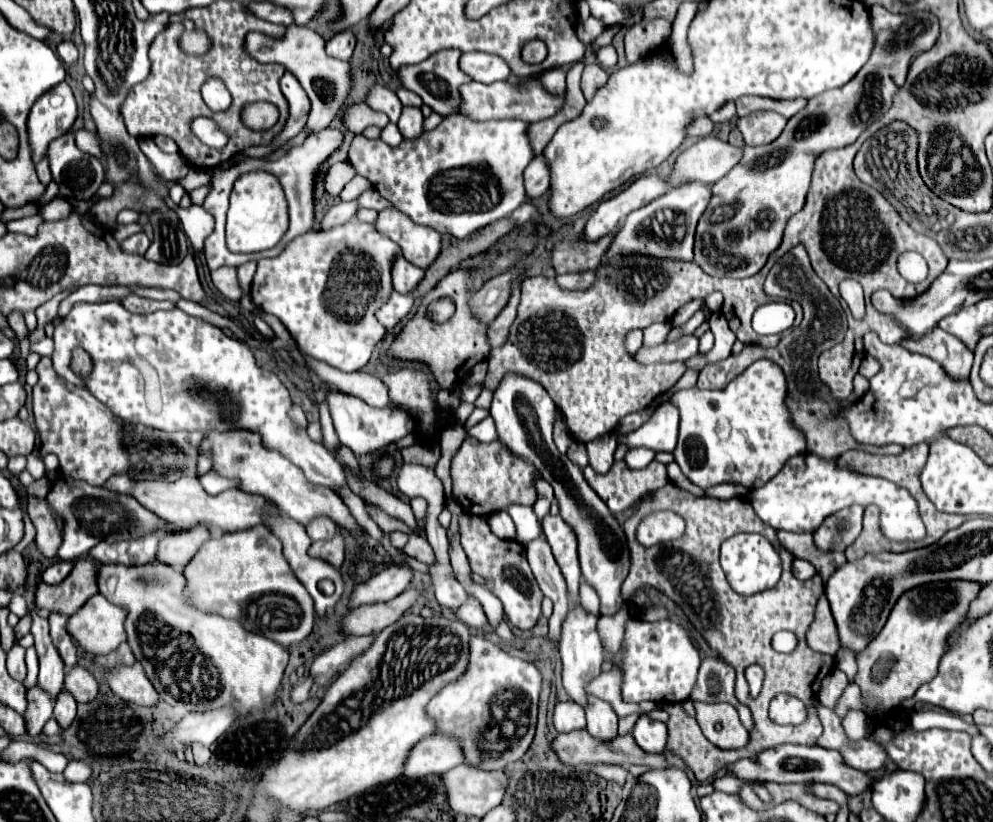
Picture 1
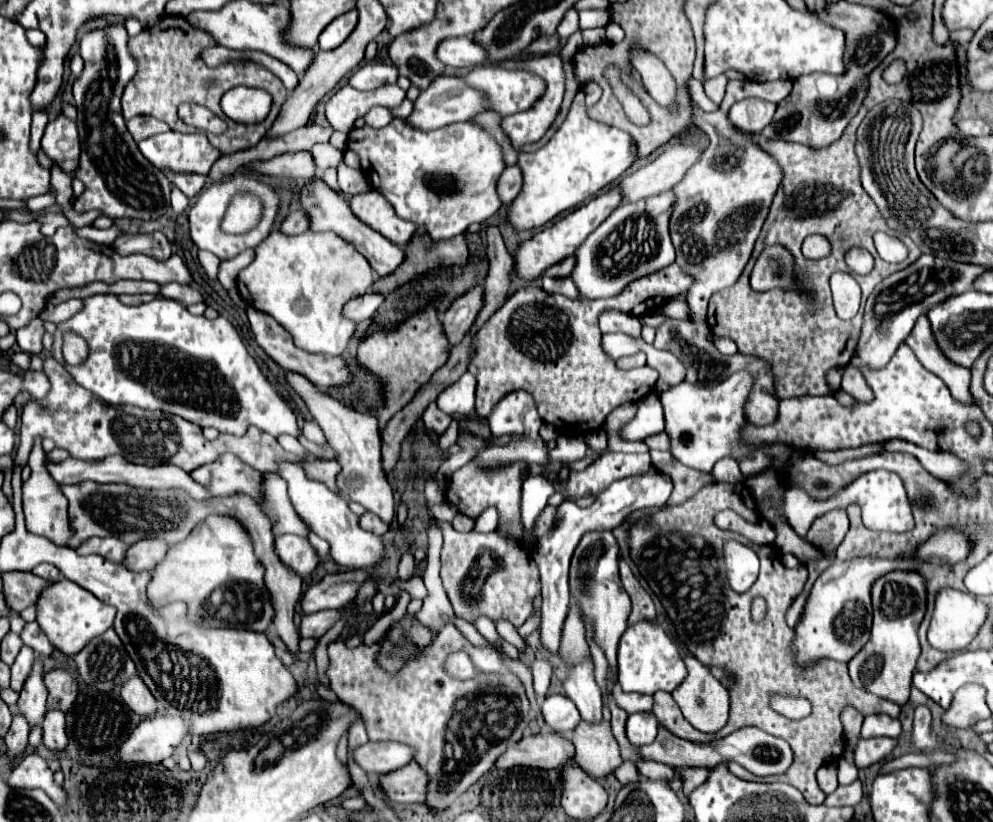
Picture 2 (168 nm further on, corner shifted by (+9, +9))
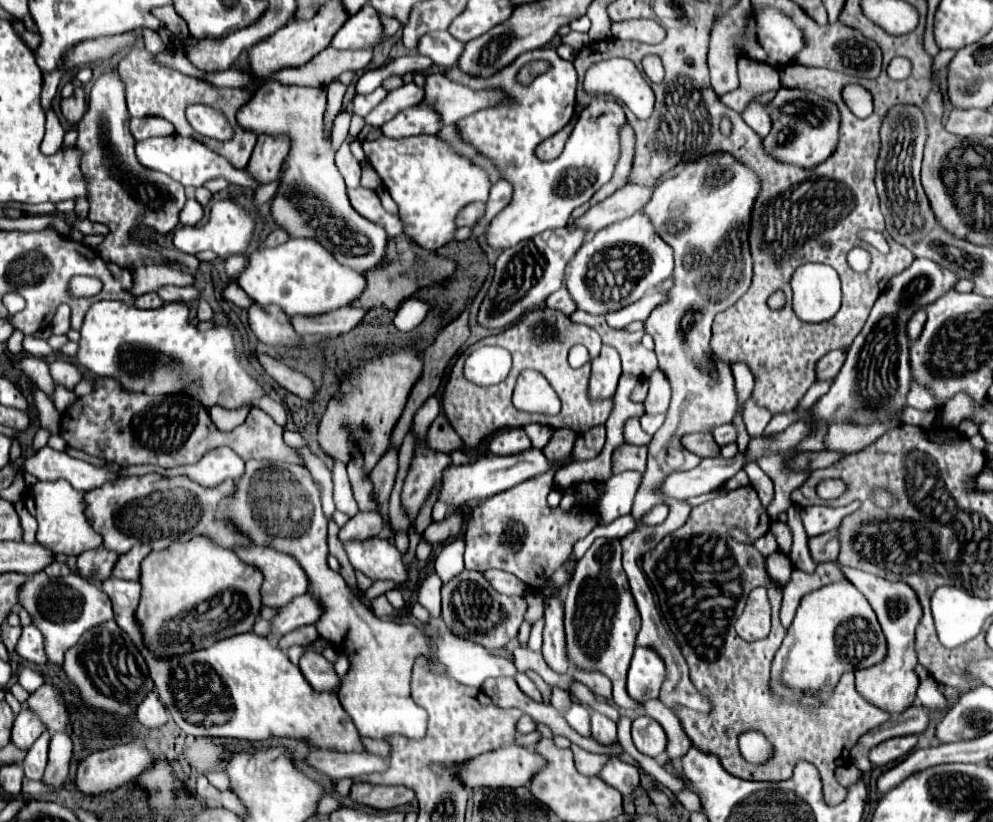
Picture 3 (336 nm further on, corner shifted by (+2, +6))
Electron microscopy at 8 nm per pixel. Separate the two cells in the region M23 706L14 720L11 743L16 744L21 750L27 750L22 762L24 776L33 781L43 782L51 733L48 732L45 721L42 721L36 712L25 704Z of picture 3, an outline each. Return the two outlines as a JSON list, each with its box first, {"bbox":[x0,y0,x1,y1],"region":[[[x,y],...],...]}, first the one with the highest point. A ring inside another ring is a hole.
[{"bbox":[11,705,48,750],"region":[[[23,705],[22,710],[16,715],[12,727],[11,743],[16,744],[21,750],[30,750],[30,746],[42,733],[48,732],[45,721],[29,706]]]},{"bbox":[22,732,51,782],"region":[[[45,732],[36,739],[36,742],[27,750],[27,755],[22,762],[24,776],[33,781],[43,782],[44,773],[48,763],[49,744],[51,733]]]}]

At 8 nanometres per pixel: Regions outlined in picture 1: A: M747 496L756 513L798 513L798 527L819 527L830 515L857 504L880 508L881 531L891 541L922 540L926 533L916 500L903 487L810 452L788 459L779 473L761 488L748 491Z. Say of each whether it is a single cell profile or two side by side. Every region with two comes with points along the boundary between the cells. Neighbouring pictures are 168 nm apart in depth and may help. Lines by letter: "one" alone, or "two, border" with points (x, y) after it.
A: one

